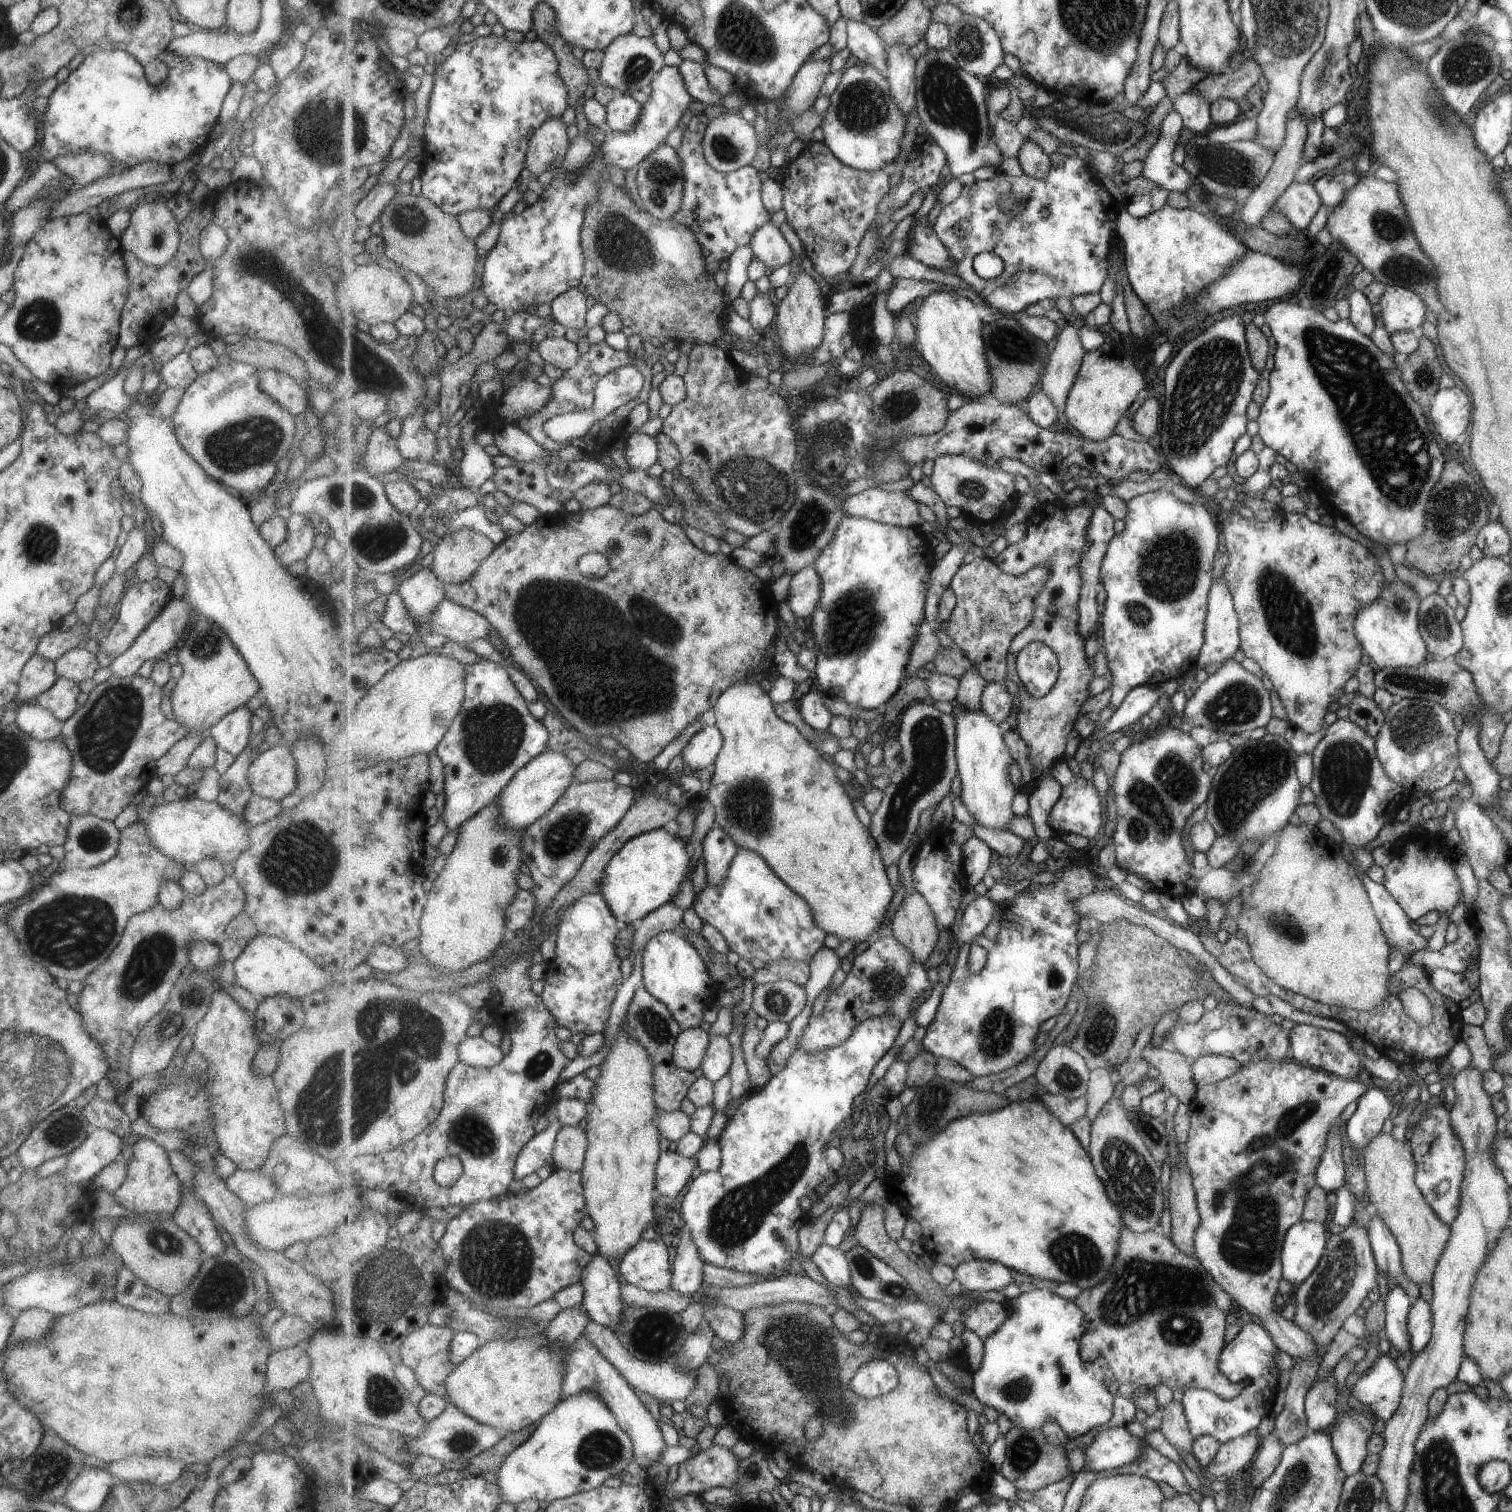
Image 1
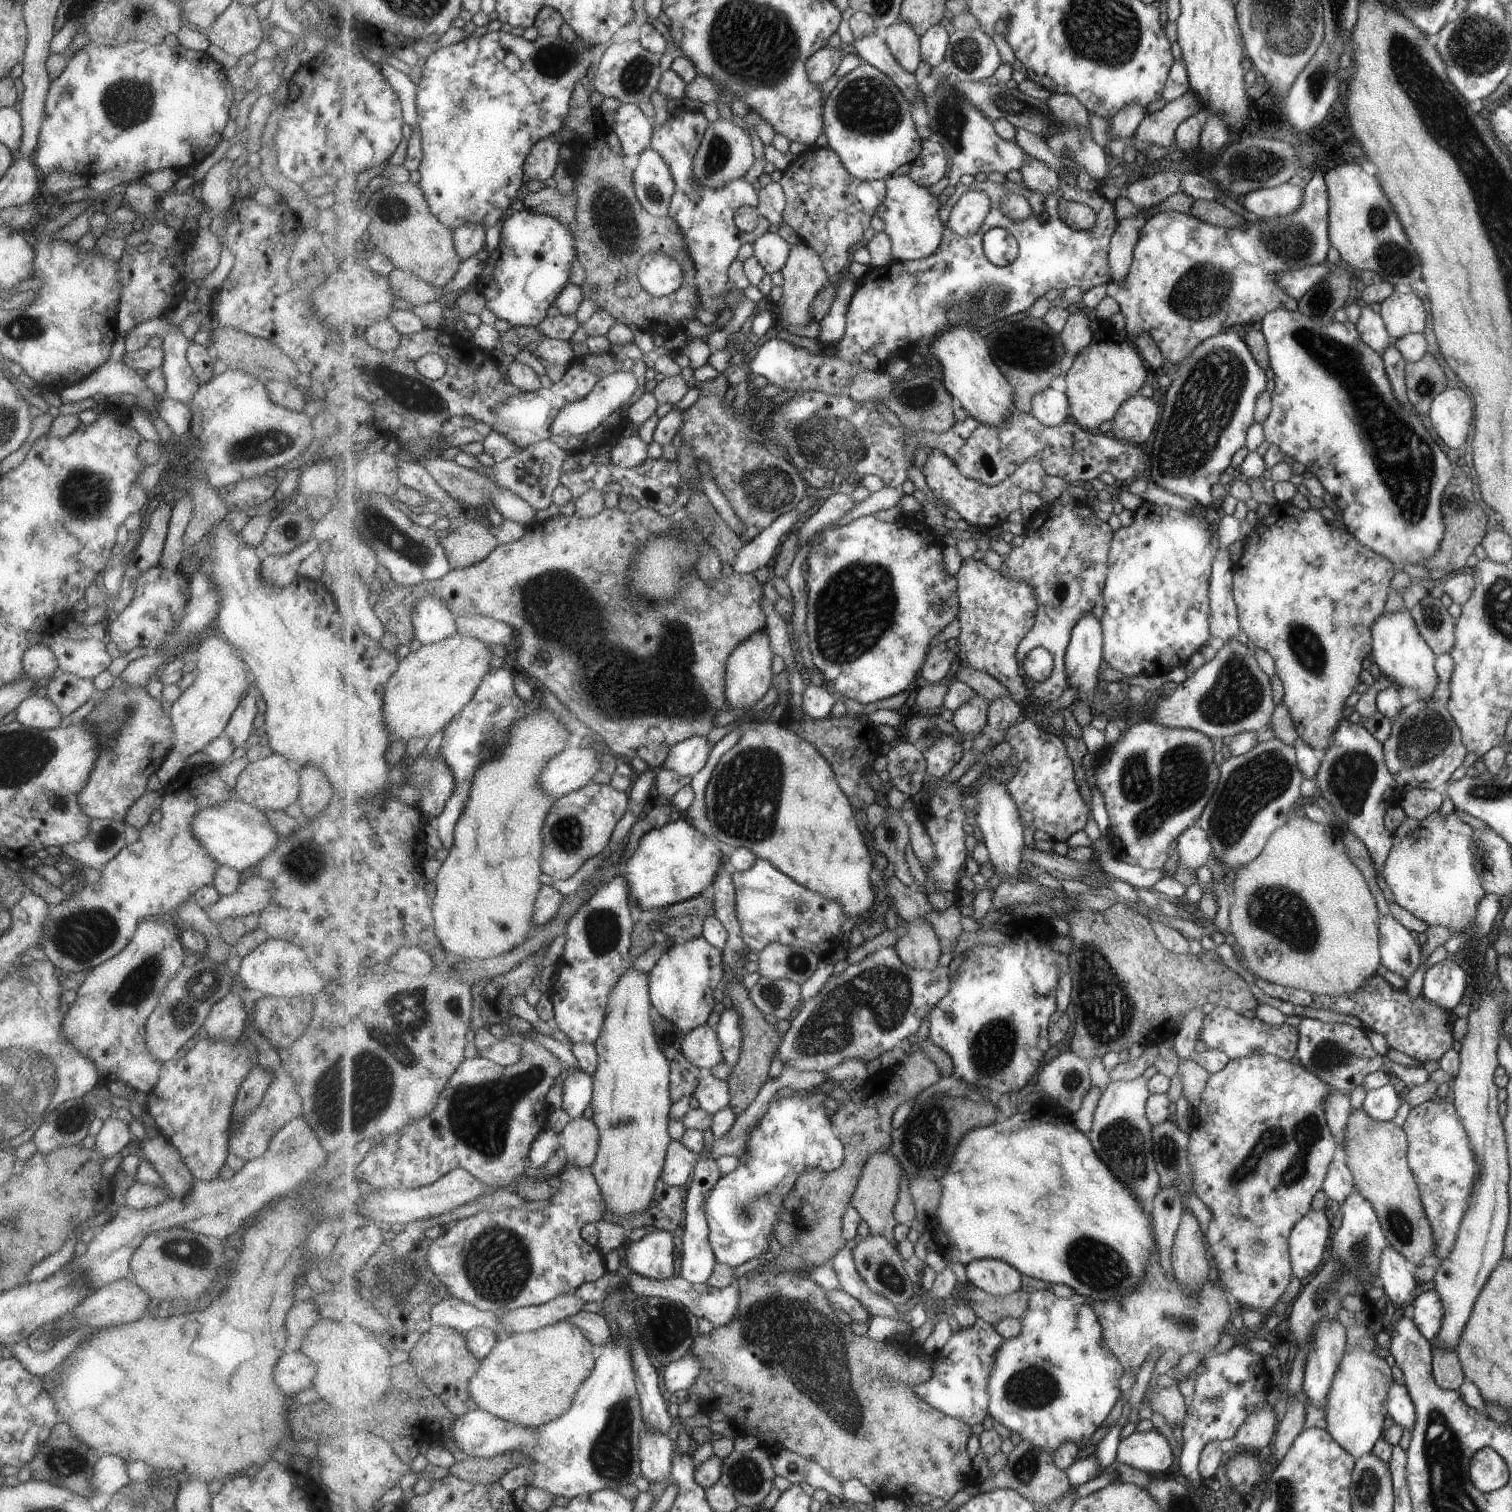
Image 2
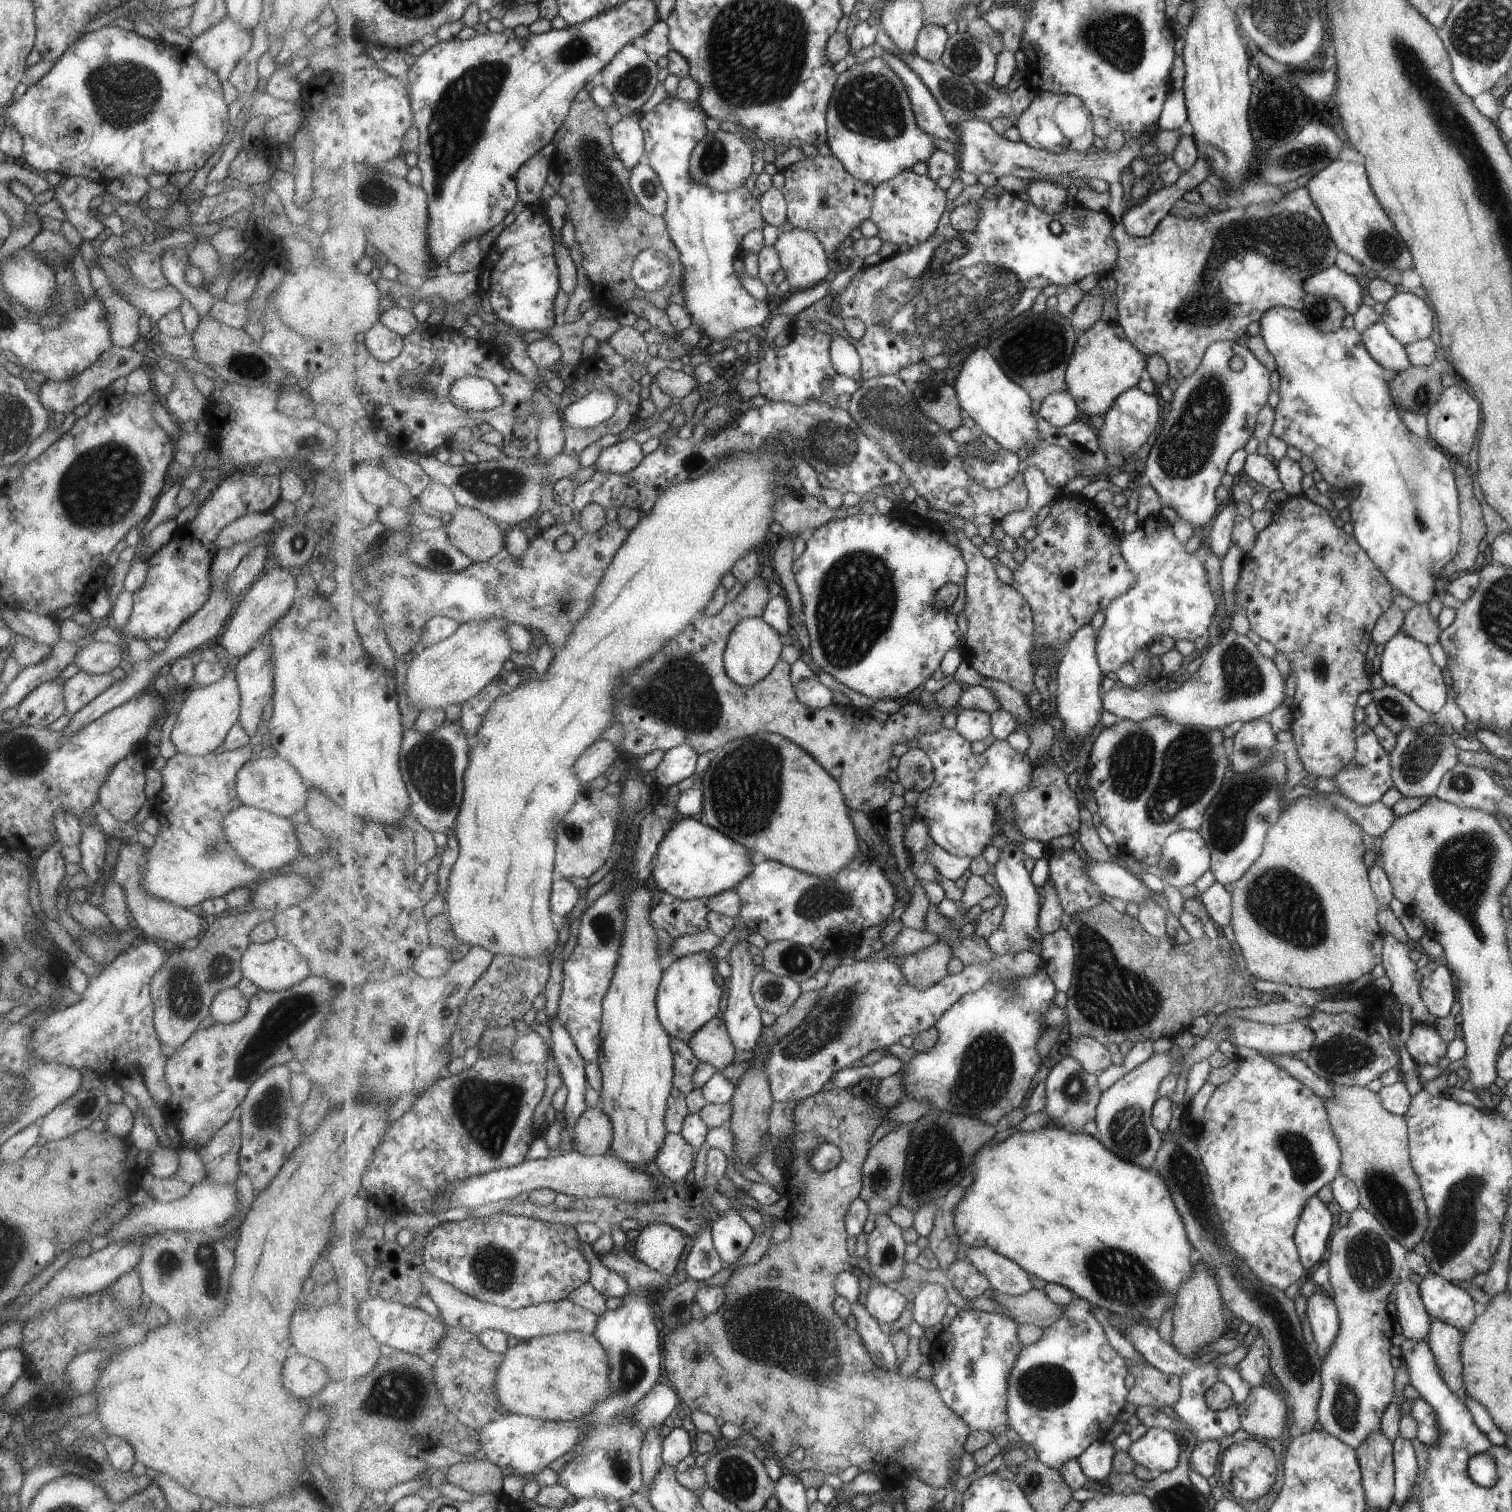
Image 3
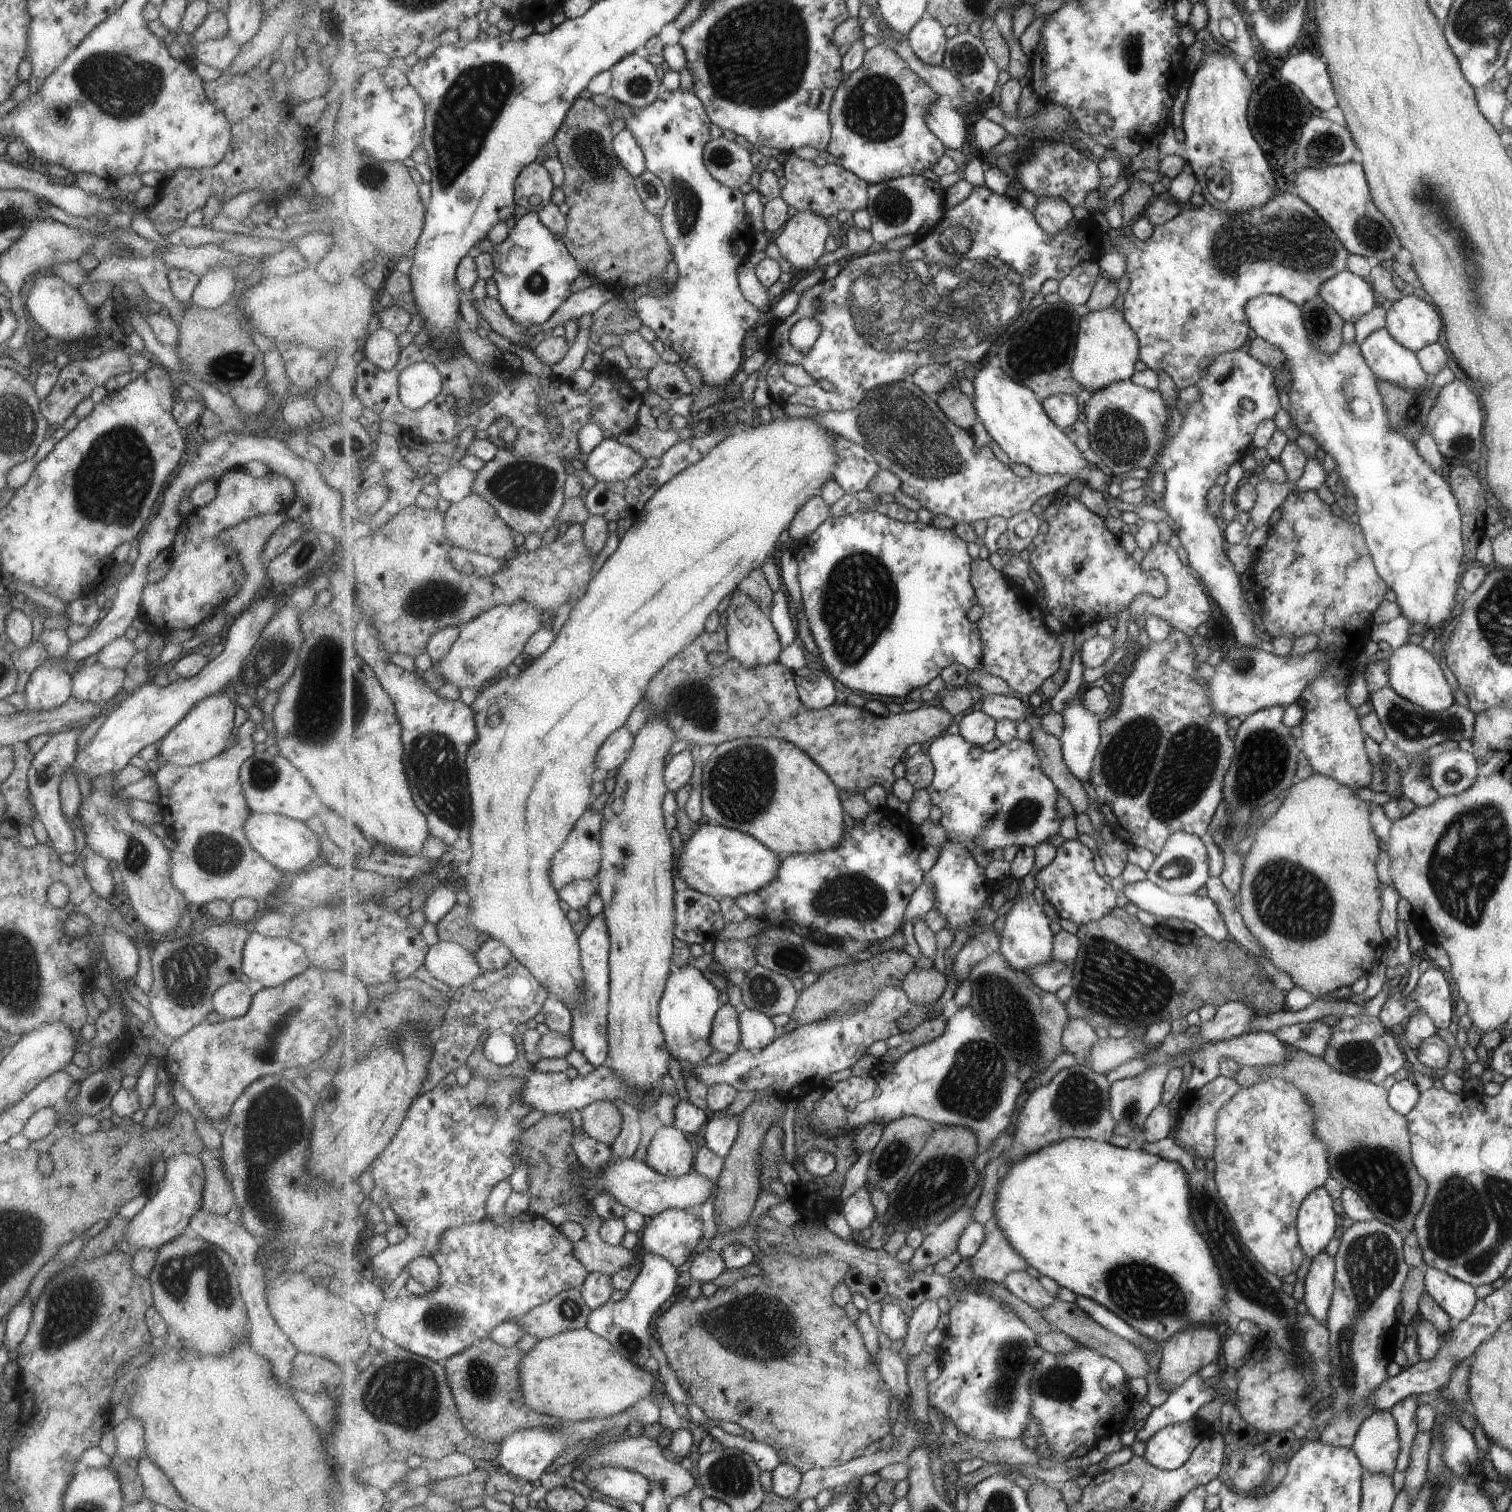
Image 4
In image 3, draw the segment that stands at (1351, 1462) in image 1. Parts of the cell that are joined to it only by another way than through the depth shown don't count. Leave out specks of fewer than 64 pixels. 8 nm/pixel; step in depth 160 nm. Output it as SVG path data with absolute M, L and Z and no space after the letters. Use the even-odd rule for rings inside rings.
M1359 1206L1350 1213L1345 1226L1333 1232L1329 1243L1328 1281L1333 1292L1333 1301L1338 1313L1339 1328L1334 1341L1329 1347L1326 1357L1322 1358L1320 1374L1320 1395L1316 1401L1318 1424L1323 1431L1349 1445L1352 1449L1359 1446L1367 1435L1379 1431L1383 1411L1394 1399L1393 1368L1389 1364L1389 1348L1391 1348L1391 1318L1387 1314L1387 1294L1392 1292L1398 1282L1402 1245L1383 1228L1379 1220L1367 1209Z

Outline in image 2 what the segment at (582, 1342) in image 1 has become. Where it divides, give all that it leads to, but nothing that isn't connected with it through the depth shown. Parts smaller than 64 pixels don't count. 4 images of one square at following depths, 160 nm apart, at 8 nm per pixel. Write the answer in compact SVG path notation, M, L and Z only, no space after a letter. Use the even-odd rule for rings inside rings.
M644 1422L640 1454L642 1474L648 1482L672 1481L674 1470L672 1458L675 1449L674 1432L657 1433L648 1429Z

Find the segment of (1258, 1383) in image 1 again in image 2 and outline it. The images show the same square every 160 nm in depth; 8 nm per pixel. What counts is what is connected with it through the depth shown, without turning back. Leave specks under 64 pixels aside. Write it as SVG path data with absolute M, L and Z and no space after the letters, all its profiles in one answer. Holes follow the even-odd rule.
M1235 1343L1224 1354L1205 1357L1182 1380L1176 1375L1176 1366L1167 1374L1177 1384L1186 1403L1186 1415L1181 1423L1179 1470L1187 1483L1198 1489L1205 1489L1206 1481L1197 1470L1198 1456L1202 1448L1211 1441L1232 1438L1246 1416L1259 1410L1266 1402L1265 1396L1257 1396L1257 1355L1249 1354L1240 1343Z

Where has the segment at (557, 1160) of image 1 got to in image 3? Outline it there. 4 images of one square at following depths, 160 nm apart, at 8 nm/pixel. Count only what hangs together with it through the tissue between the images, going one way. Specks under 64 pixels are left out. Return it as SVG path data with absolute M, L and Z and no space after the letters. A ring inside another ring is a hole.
M597 1103L579 1117L573 1128L574 1150L584 1155L597 1156L611 1152L614 1124L611 1117Z

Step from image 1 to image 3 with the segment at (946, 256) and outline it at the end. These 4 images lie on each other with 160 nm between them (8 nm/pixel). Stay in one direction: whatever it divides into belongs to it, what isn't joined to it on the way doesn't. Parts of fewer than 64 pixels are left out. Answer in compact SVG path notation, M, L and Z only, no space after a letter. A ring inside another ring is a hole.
M906 170L883 184L876 186L873 222L879 227L878 236L885 242L892 242L903 249L915 248L935 234L940 220L947 210L947 192L928 174L915 174Z

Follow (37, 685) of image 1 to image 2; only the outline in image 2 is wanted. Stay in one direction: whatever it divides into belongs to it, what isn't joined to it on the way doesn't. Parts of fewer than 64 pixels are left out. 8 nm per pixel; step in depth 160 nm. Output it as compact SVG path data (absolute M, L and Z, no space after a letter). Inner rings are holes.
M43 642L28 646L21 660L24 674L35 682L55 673L58 668L53 651Z

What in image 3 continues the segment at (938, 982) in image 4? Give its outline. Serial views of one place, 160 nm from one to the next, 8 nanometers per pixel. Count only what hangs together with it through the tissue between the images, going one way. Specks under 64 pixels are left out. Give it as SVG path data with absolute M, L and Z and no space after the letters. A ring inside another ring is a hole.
M937 942L908 956L901 964L902 972L909 984L925 990L949 975L947 966L953 957L953 949L949 944Z

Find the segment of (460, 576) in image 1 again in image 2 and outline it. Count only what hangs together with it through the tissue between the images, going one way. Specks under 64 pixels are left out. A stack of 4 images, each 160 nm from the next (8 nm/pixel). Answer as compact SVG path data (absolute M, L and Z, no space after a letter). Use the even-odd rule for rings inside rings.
M461 518L443 539L444 548L452 565L468 567L486 559L499 545L499 539L485 523Z

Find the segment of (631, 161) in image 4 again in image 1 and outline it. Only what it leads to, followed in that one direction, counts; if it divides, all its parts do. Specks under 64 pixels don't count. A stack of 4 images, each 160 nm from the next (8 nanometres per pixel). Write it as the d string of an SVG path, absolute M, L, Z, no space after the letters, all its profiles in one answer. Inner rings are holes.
M619 94L609 104L607 125L611 131L628 133L632 131L640 121L644 105L640 104L630 95Z

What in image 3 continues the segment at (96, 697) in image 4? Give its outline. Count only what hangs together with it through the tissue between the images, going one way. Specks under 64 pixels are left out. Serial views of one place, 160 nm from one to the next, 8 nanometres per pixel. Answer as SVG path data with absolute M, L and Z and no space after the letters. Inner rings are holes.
M78 671L63 682L63 702L69 714L77 712L82 706L91 702L95 696L109 688L115 678L110 673L93 674L87 671Z

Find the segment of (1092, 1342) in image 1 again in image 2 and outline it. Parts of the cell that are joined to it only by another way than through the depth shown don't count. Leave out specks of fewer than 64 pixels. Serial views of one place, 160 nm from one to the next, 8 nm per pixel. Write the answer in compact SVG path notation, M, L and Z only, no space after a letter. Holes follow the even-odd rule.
M1154 1255L1141 1287L1118 1299L1094 1301L1093 1306L1102 1322L1104 1343L1118 1356L1124 1372L1135 1375L1151 1348L1159 1348L1161 1354L1167 1349L1177 1350L1180 1356L1213 1349L1223 1324L1229 1320L1229 1306L1223 1300L1225 1295L1214 1280L1204 1283L1197 1295L1187 1293L1173 1276L1164 1276Z

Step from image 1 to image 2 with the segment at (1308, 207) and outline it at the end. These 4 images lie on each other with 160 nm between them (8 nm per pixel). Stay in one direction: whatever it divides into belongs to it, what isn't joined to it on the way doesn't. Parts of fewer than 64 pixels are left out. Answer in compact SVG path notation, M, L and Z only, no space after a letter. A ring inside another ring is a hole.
M1285 182L1274 187L1260 188L1234 200L1245 210L1260 219L1270 219L1288 215L1298 209L1301 202L1302 188Z

